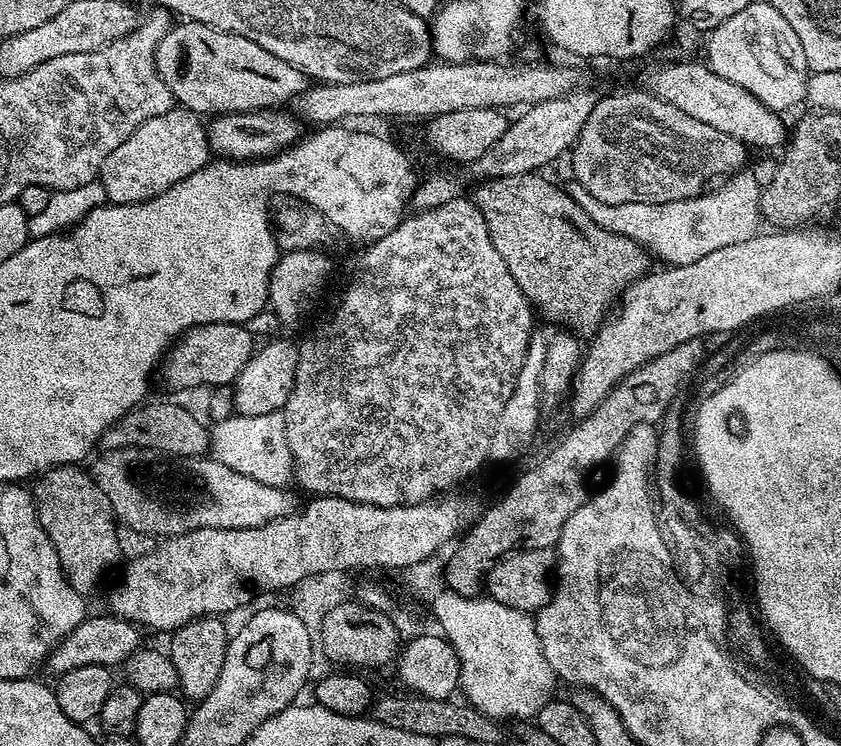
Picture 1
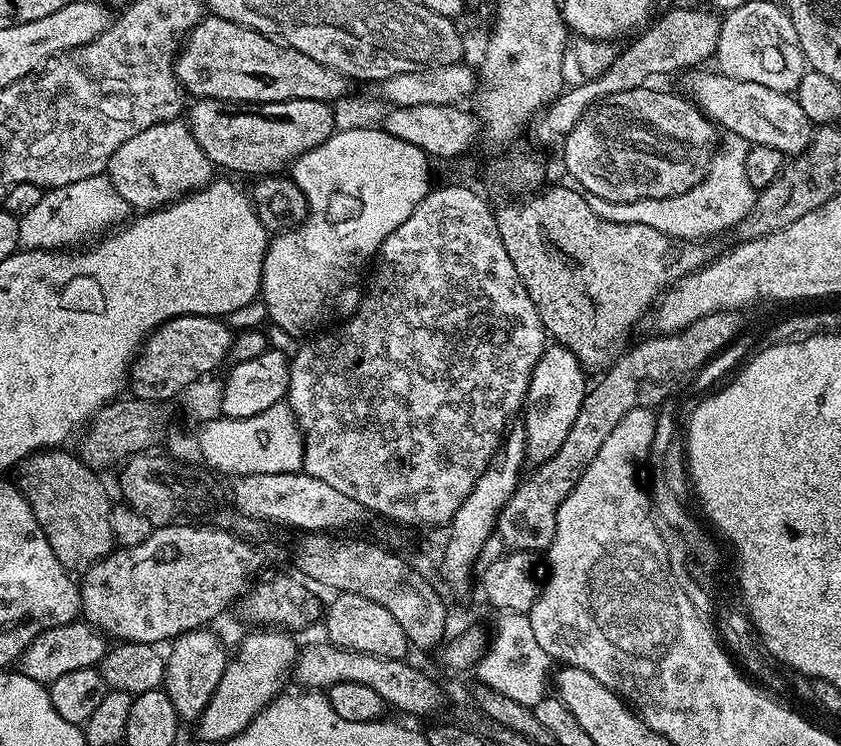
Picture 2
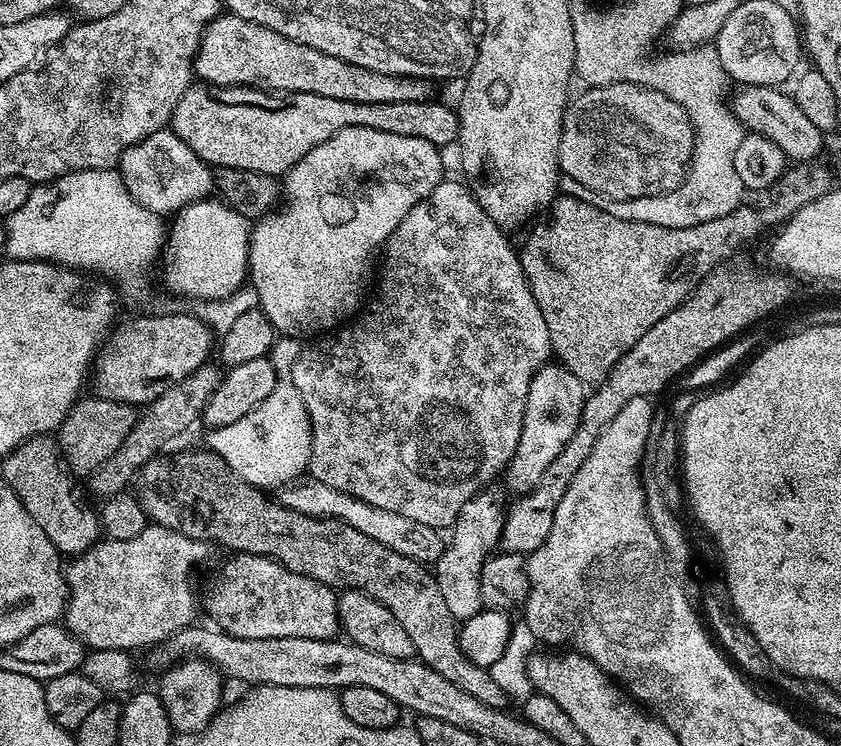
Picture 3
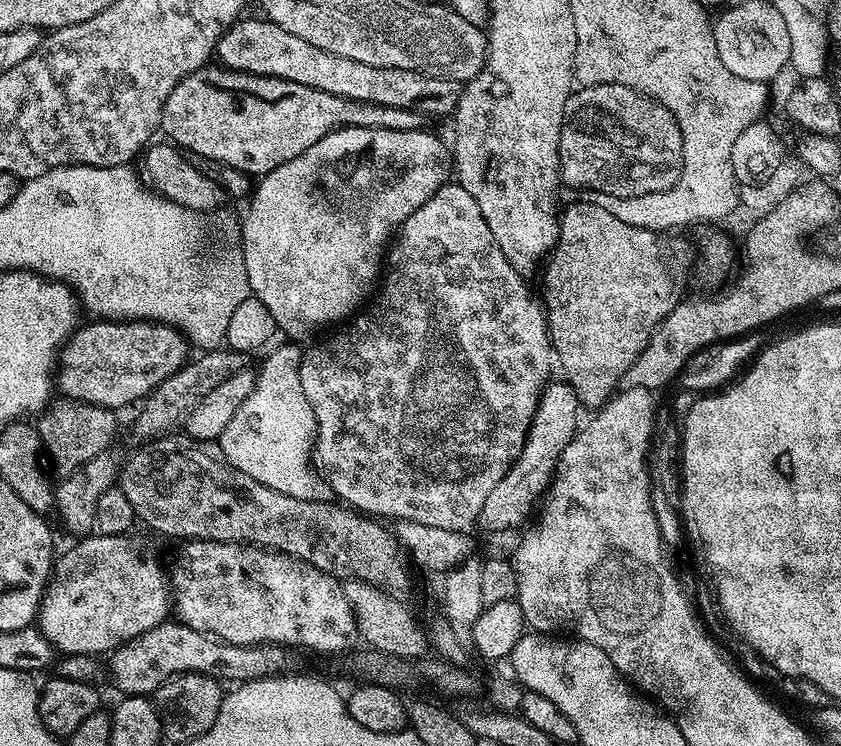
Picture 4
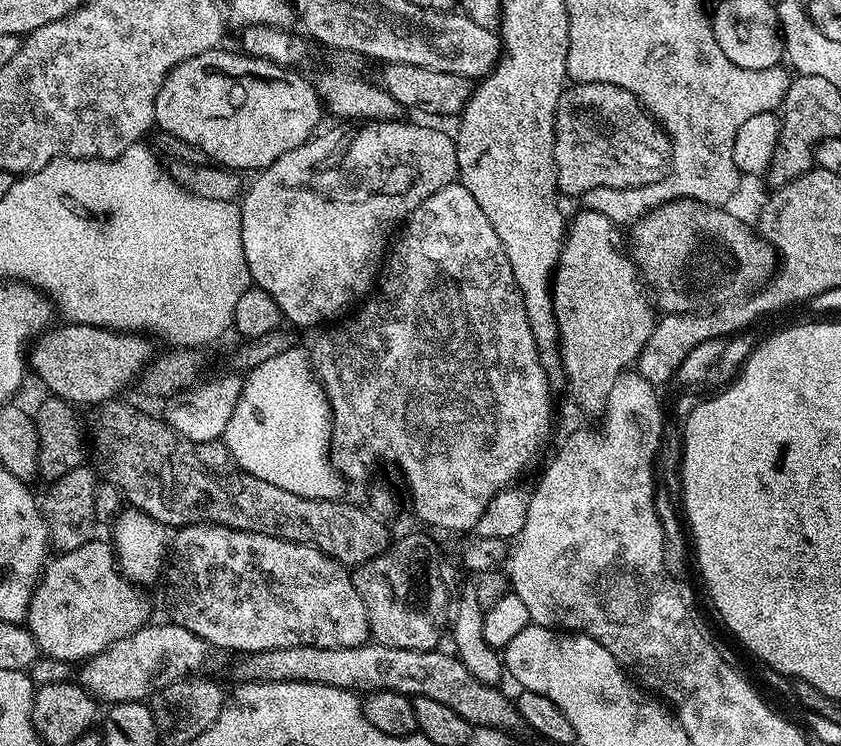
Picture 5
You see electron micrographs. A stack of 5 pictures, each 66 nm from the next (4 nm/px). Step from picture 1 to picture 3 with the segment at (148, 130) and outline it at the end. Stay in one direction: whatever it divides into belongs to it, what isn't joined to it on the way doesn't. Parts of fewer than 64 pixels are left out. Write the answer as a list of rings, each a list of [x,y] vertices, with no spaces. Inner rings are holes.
[[[171,130],[150,134],[120,156],[118,171],[126,190],[146,210],[175,214],[180,209],[213,195],[213,169]]]

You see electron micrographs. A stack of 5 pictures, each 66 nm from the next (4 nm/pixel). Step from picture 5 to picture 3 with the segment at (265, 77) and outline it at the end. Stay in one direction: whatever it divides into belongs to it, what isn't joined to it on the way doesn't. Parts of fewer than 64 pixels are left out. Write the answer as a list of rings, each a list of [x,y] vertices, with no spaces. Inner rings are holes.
[[[196,82],[186,90],[186,94],[182,94],[170,128],[213,169],[236,167],[280,178],[310,150],[347,128],[369,128],[386,134],[402,134],[406,138],[424,138],[437,146],[455,145],[460,135],[457,109],[435,102],[431,98],[363,105],[362,102],[342,101],[312,93],[277,94],[259,88],[220,87]]]

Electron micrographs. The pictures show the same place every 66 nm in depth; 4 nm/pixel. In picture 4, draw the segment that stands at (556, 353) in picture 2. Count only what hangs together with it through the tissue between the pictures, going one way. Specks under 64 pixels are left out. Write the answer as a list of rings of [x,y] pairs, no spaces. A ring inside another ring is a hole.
[[[549,382],[544,385],[544,391],[541,392],[540,401],[534,410],[534,418],[530,422],[530,430],[526,434],[526,442],[518,458],[512,463],[510,470],[506,470],[504,477],[496,483],[494,490],[486,494],[486,502],[482,502],[479,527],[489,528],[492,532],[504,532],[507,528],[516,528],[532,511],[533,515],[541,501],[545,499],[552,477],[556,475],[556,468],[560,465],[562,450],[570,446],[581,423],[580,399],[567,382],[559,383]]]

